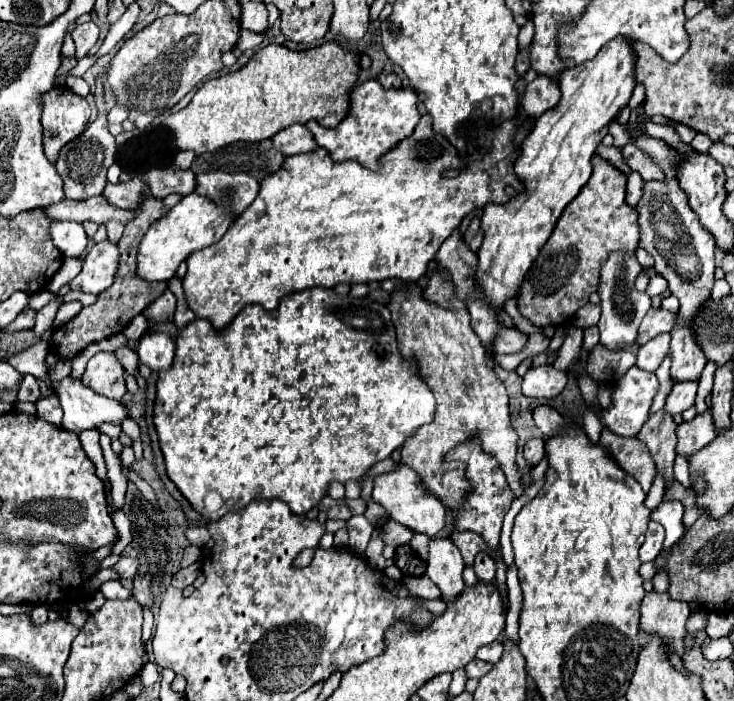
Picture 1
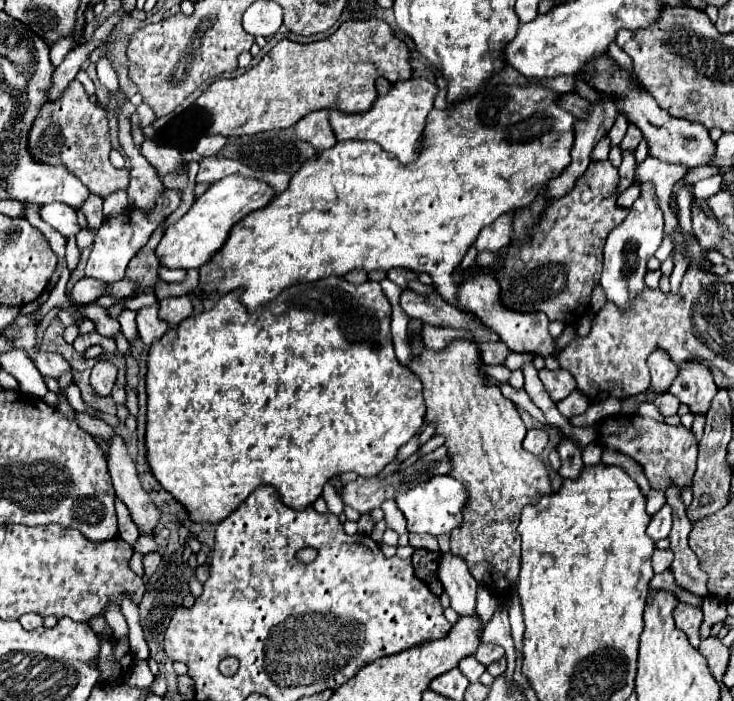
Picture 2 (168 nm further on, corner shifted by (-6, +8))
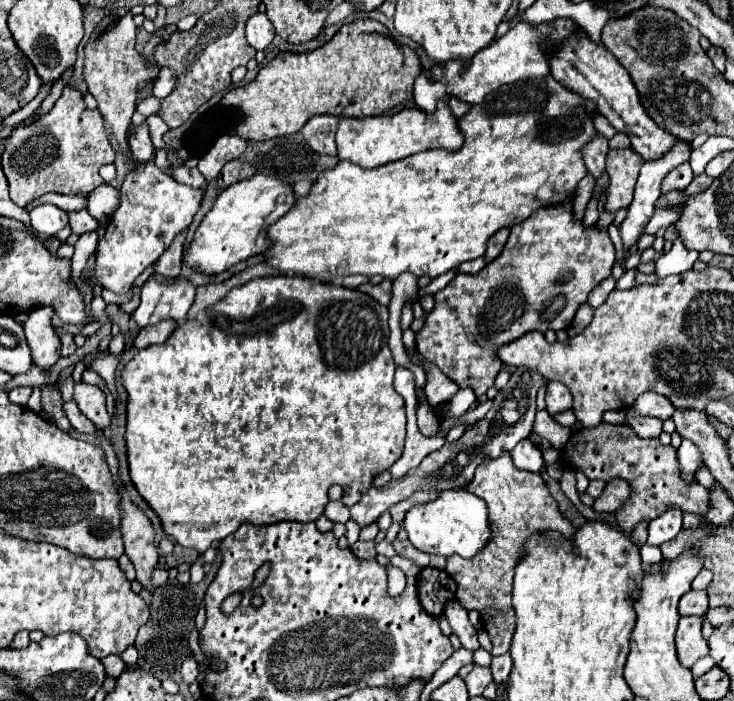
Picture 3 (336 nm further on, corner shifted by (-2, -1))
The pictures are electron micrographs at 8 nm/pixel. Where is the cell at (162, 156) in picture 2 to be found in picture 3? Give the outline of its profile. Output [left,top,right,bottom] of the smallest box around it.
[128,124,156,164]

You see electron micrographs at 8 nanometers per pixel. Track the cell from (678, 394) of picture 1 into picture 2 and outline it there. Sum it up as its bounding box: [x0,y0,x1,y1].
[654,393,678,417]

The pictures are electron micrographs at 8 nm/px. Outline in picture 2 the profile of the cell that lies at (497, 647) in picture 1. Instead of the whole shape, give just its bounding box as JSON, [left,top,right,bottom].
[474,645,504,667]

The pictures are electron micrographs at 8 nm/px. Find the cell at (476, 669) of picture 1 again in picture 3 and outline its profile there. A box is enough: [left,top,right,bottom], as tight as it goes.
[492,654,512,684]

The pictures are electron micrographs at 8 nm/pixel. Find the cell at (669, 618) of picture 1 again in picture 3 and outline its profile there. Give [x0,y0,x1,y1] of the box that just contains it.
[676,616,708,668]

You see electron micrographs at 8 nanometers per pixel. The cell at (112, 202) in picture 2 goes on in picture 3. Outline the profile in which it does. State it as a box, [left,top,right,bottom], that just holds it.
[86,184,118,226]

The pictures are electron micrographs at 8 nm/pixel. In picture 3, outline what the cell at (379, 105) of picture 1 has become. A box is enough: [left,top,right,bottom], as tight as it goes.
[336,100,464,168]

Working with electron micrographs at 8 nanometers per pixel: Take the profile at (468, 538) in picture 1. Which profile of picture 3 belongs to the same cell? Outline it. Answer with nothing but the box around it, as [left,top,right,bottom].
[444,452,574,656]

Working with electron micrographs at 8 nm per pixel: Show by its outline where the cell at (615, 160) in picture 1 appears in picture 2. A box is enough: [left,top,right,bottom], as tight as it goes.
[636,155,688,207]

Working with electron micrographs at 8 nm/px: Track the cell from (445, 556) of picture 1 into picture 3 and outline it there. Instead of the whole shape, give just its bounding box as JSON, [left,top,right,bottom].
[444,598,480,650]

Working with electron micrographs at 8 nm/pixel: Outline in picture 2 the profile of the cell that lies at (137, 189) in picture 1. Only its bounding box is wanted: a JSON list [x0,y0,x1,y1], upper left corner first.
[28,81,130,197]

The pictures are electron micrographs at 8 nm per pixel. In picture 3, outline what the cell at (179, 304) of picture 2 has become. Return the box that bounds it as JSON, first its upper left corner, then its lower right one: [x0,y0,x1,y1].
[133,320,178,348]

